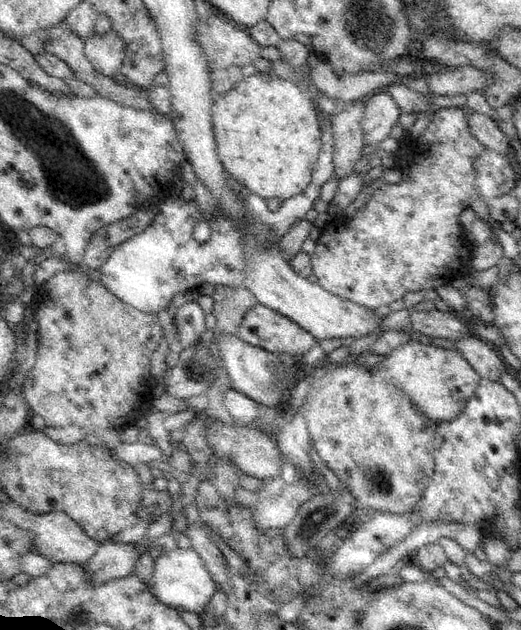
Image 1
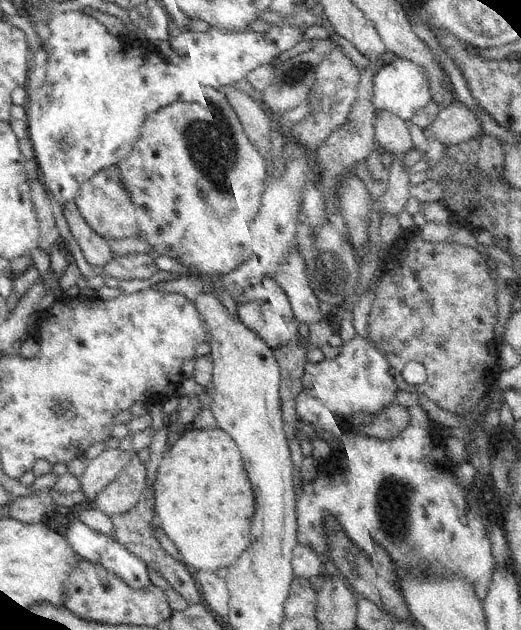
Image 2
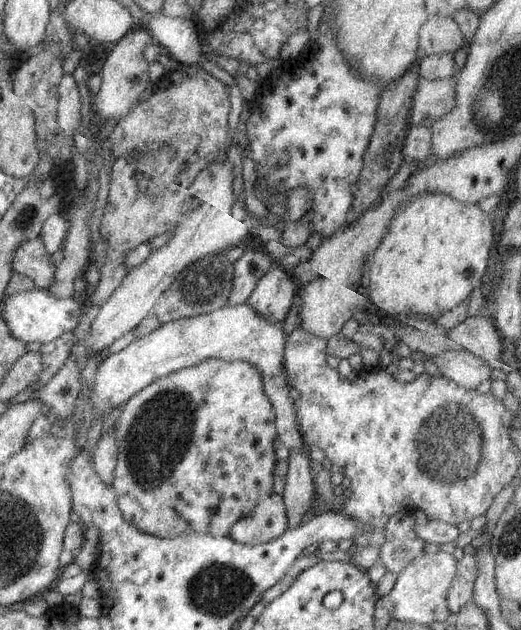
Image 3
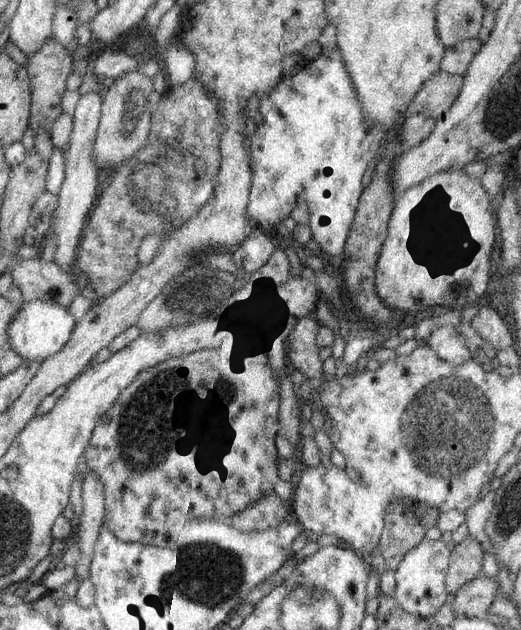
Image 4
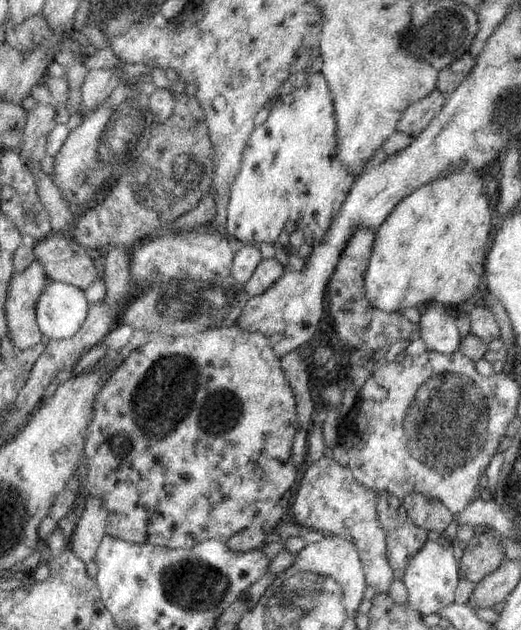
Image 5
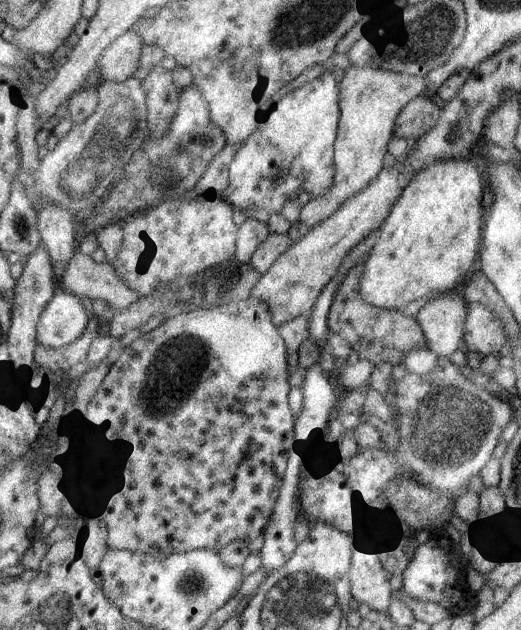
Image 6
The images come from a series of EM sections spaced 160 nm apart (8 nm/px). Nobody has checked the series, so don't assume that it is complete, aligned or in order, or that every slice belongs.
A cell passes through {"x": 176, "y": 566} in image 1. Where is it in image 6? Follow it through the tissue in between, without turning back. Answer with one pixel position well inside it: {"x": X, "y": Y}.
{"x": 64, "y": 321}

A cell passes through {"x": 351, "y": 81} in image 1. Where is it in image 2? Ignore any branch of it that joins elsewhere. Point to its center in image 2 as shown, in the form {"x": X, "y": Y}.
{"x": 134, "y": 532}

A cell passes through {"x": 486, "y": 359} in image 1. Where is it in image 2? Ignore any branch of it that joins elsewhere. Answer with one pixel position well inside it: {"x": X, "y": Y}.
{"x": 95, "y": 248}

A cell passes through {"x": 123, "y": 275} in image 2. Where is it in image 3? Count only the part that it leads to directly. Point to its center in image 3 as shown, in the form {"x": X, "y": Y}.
{"x": 233, "y": 333}

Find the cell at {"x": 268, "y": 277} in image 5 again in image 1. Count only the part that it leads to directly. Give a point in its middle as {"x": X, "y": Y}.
{"x": 267, "y": 327}

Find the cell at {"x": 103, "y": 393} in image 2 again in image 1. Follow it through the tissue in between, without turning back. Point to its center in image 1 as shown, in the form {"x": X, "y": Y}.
{"x": 407, "y": 241}

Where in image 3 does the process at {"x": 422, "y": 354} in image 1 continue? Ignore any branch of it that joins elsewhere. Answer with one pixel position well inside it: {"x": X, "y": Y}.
{"x": 269, "y": 520}

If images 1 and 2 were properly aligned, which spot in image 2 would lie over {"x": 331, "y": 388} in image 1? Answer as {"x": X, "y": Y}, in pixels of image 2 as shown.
{"x": 225, "y": 229}

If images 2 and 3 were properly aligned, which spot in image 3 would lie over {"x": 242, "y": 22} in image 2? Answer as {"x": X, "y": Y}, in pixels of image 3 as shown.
{"x": 42, "y": 486}

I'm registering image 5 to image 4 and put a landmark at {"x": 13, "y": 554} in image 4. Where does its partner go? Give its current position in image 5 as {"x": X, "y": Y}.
{"x": 15, "y": 545}

